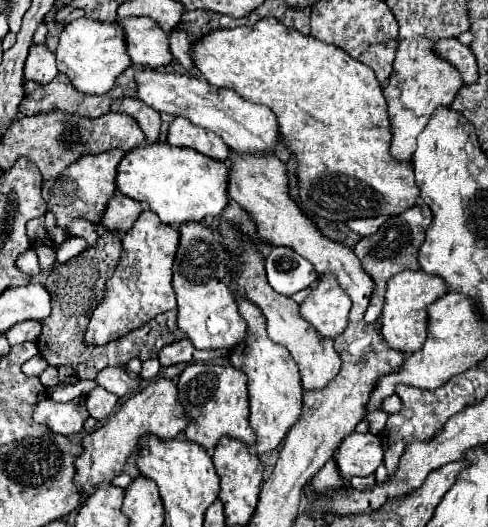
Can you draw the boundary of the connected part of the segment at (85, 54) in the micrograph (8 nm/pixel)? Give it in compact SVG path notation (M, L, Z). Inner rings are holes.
M90 18L74 20L60 34L60 42L54 54L58 70L72 80L76 90L86 94L106 94L114 86L116 78L130 66L126 36L122 36L122 28L118 28L118 22L102 24L100 20Z

